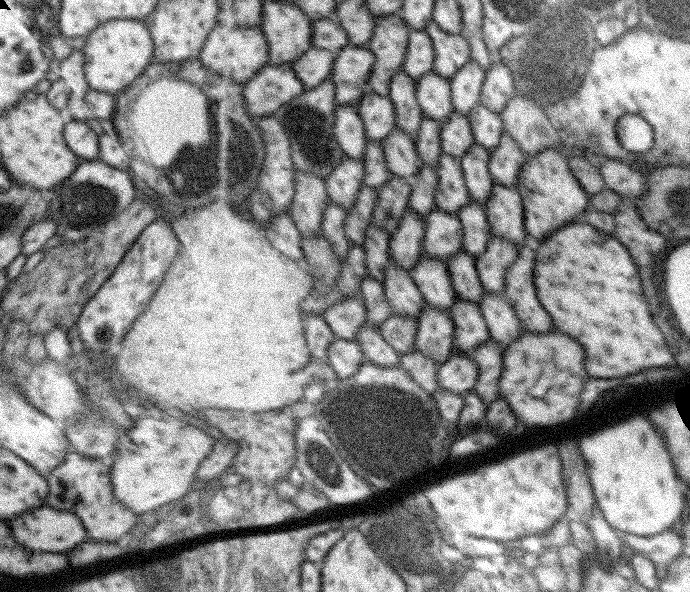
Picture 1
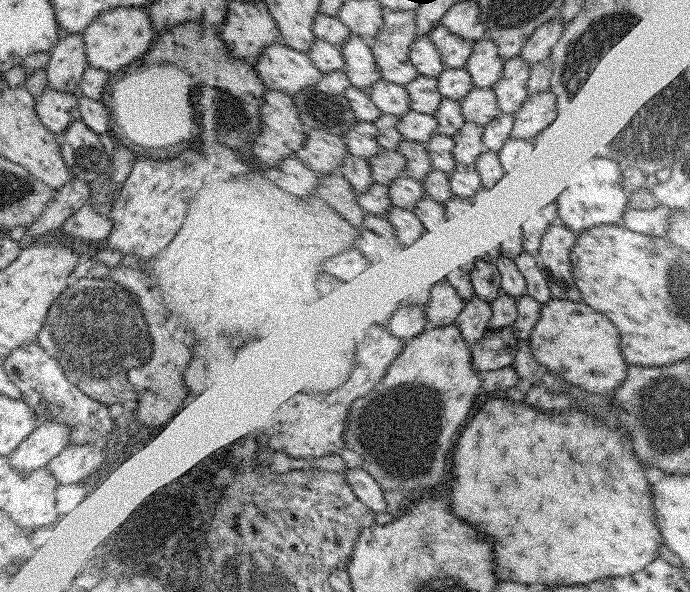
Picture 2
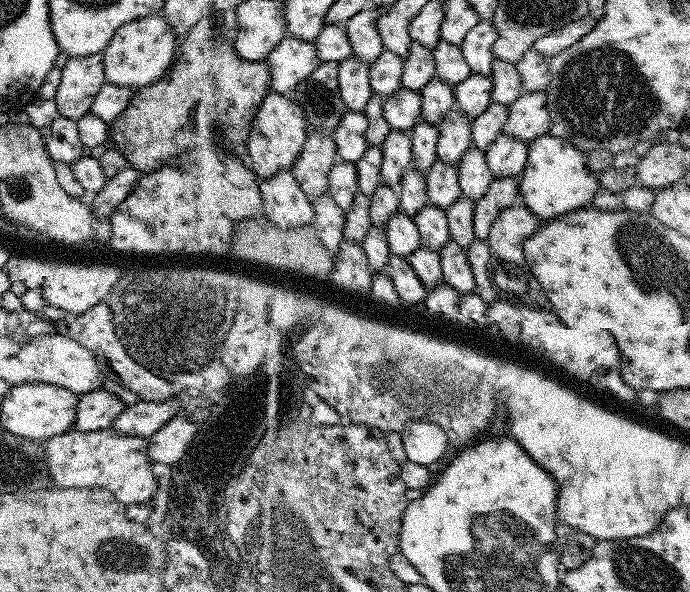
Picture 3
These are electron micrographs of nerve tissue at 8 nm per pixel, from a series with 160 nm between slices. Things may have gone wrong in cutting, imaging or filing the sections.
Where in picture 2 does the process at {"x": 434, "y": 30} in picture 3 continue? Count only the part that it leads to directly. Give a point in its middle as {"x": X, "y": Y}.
{"x": 426, "y": 56}

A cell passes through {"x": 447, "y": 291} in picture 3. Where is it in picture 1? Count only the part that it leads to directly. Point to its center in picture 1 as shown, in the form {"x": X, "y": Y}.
{"x": 461, "y": 374}

